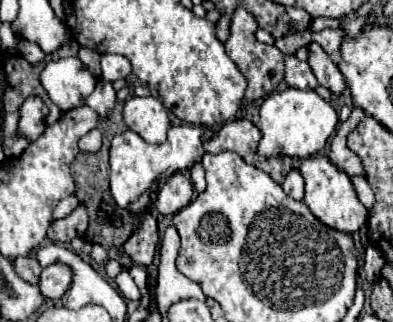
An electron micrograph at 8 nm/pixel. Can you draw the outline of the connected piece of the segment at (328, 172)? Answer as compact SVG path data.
M316 154L316 156L304 158L302 164L300 164L300 172L306 180L304 202L314 212L314 216L320 222L328 224L330 228L336 228L336 230L342 230L342 232L348 232L348 234L358 232L360 226L368 218L368 210L360 204L350 176L344 170L340 170L326 154Z

